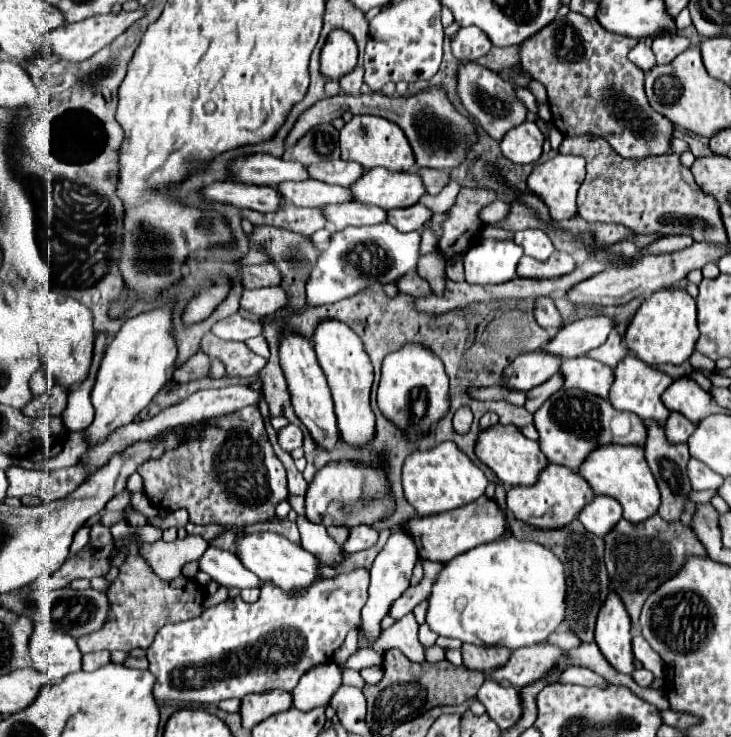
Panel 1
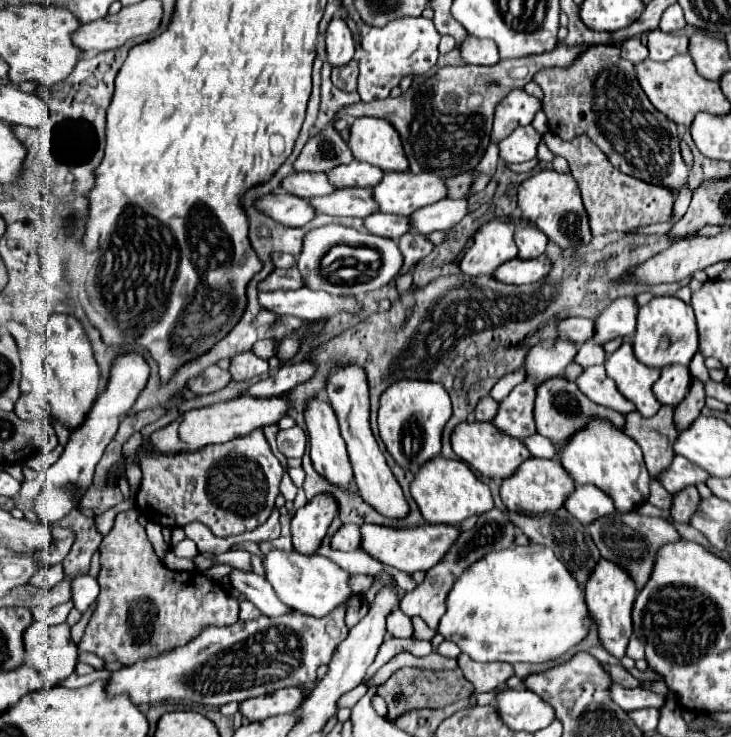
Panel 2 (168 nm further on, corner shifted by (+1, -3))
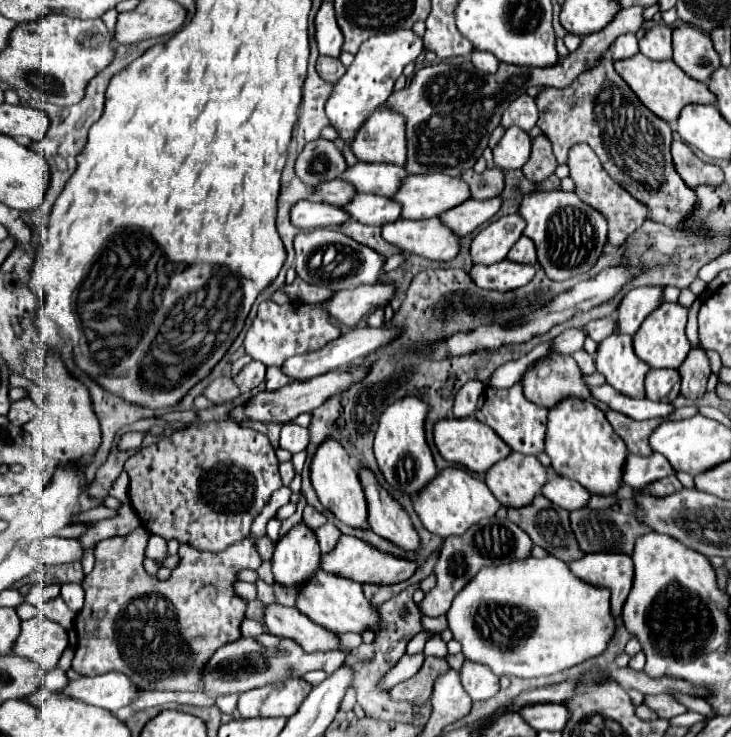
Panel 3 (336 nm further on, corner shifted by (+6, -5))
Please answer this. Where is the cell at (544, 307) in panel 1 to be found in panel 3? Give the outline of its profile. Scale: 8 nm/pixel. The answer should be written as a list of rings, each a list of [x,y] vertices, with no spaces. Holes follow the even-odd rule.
[[[604,317],[604,319],[598,319],[598,321],[590,321],[588,325],[582,327],[586,331],[586,335],[590,339],[594,339],[596,343],[600,343],[604,337],[612,335],[616,329],[614,329],[614,319],[612,317]]]

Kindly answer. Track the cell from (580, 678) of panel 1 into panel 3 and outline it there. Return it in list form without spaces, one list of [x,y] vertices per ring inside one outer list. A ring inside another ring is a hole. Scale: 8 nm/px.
[[[646,695],[644,705],[648,705],[662,719],[670,719],[670,717],[676,717],[680,713],[686,713],[686,707],[680,705],[670,695]]]

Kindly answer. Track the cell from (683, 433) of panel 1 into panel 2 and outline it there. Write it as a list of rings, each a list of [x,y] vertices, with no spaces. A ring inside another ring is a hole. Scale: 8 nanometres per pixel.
[[[693,379],[687,397],[683,399],[683,403],[679,403],[675,407],[675,425],[677,425],[677,429],[679,431],[687,429],[699,417],[703,405],[705,405],[705,385],[699,379]]]

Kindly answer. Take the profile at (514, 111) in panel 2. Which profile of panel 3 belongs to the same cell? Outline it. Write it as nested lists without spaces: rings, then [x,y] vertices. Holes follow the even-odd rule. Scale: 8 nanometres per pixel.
[[[520,95],[520,97],[516,97],[510,105],[508,105],[508,109],[504,111],[504,115],[502,115],[502,121],[500,121],[500,125],[504,127],[504,129],[508,129],[508,127],[520,127],[520,129],[524,129],[524,131],[530,131],[534,125],[536,125],[536,119],[538,119],[538,109],[536,109],[536,103],[534,103],[534,99],[530,97],[530,95]]]

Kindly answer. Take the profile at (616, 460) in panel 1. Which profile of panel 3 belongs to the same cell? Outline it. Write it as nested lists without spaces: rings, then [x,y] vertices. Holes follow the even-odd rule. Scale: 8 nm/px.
[[[568,397],[568,401],[556,405],[554,411],[548,413],[546,453],[552,459],[556,475],[578,481],[594,495],[612,497],[622,485],[628,457],[626,443],[614,433],[612,425],[606,421],[606,415],[590,401]]]

